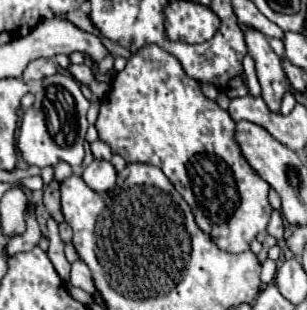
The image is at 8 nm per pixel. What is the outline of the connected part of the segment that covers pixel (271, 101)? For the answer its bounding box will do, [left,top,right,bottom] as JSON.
[239,25,285,113]

